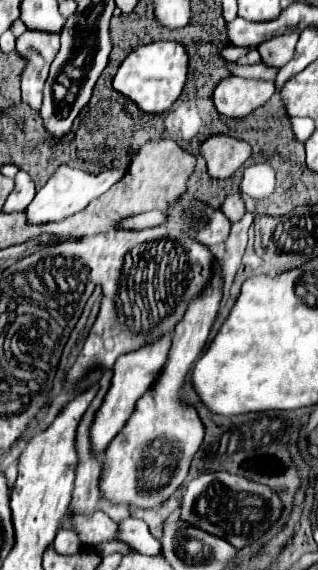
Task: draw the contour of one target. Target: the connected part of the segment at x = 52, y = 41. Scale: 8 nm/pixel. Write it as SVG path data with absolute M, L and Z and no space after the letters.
M26 30L18 36L16 50L28 60L22 74L22 102L26 102L34 112L40 112L42 88L48 78L48 68L60 50L60 36L40 30Z

